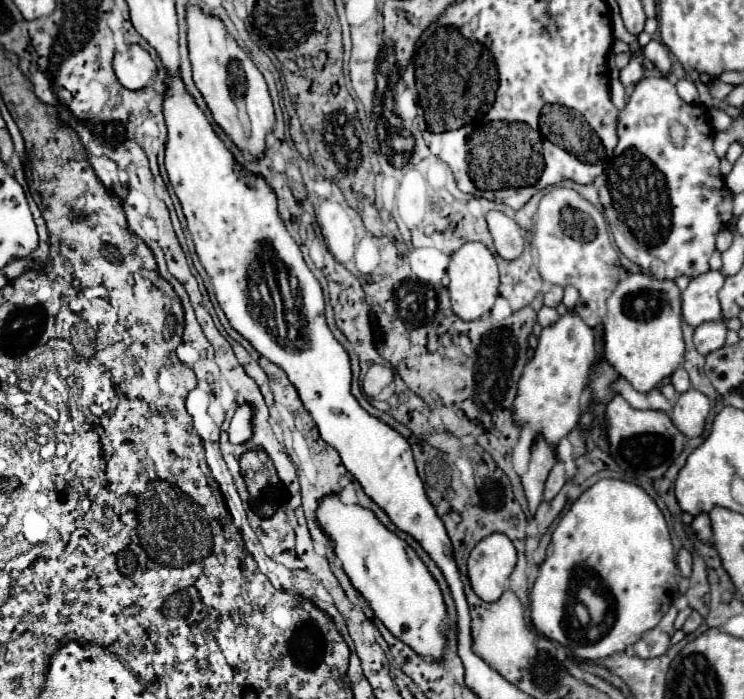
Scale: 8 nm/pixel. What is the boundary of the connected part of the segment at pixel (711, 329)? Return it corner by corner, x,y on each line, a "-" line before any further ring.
702,323
694,331
694,347
700,355
710,355
712,351
718,351
726,343
726,325
720,323

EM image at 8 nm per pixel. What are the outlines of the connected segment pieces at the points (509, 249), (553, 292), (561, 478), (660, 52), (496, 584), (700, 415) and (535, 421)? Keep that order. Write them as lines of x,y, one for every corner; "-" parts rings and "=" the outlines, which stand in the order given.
490,211
486,215
486,221
488,221
488,229
492,233
498,255
502,259
520,257
520,253
524,249
522,227
502,211
=
554,285
550,291
544,293
544,305
548,307
556,307
562,301
562,289
558,285
=
558,461
558,463
554,465
554,469
550,471
548,479
546,479
546,487
544,487
544,501
552,501
552,499
560,493
560,489
564,487
564,483
566,483
564,463
=
652,39
646,47
644,47
644,55
656,65
658,71
662,71
664,75
670,73
670,57
668,57
668,49
664,43
658,43
656,39
=
488,535
482,539
468,559
468,577
474,593
482,601
496,601
508,585
508,577
516,567
516,549
506,535
=
696,389
684,391
672,409
672,423
686,435
698,437
704,431
704,423
710,411
710,401
=
574,311
562,315
556,323
542,329
538,349
522,371
518,397
514,403
516,421
530,423
536,435
544,435
550,445
566,437
580,417
580,399
588,387
590,369
594,363
594,331

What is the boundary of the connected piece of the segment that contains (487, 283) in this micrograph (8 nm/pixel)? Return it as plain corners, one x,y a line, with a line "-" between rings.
464,243
450,259
448,277
452,309
460,319
474,321
494,307
494,301
498,297
498,265
484,243

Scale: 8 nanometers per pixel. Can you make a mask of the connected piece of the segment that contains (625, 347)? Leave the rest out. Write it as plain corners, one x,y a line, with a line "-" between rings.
626,273
626,277
618,281
608,299
608,315
604,319
604,357
636,391
642,393
654,389
664,377
672,375
684,357
682,291
672,279
658,279
650,273

